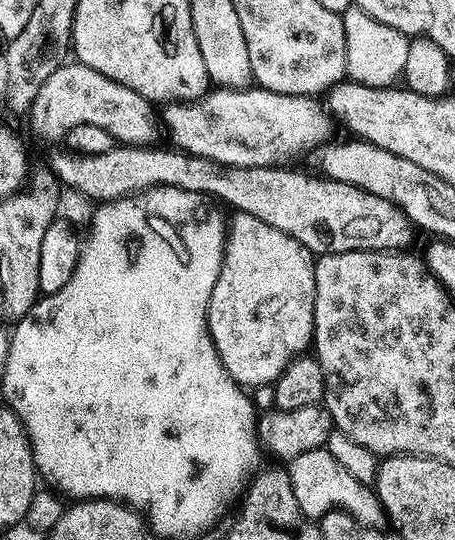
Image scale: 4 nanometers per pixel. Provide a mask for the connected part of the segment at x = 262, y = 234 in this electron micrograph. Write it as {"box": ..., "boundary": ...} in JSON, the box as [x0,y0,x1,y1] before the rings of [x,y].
{"box":[206,213,316,386],"boundary":[[[236,213],[233,218],[226,233],[224,262],[218,283],[214,283],[214,291],[208,300],[206,328],[222,367],[237,385],[271,386],[293,358],[301,356],[307,350],[304,348],[313,344],[316,331],[316,261],[306,246],[278,231],[278,227],[270,227],[270,223],[262,223],[262,219],[254,219],[254,215],[249,213]]]}

